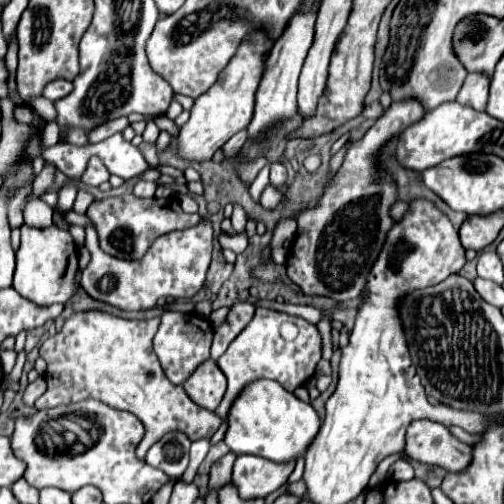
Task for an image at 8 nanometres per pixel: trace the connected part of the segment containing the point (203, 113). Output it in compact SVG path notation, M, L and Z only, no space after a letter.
M255 34L227 64L227 68L221 72L221 78L205 92L201 94L193 108L191 118L185 126L181 126L177 134L177 156L189 164L193 162L205 162L211 160L211 156L239 130L243 130L249 124L249 118L253 116L253 98L261 80L261 70L265 68L265 54L269 52L271 42L267 42L261 34Z

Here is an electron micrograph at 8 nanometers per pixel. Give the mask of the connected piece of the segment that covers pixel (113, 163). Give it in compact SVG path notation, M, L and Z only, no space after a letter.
M119 132L105 138L103 142L91 144L89 148L91 148L93 156L101 158L101 162L105 164L105 168L111 174L121 176L123 180L135 178L151 168L151 164L143 158L139 148L135 148L131 142L123 140L123 136Z

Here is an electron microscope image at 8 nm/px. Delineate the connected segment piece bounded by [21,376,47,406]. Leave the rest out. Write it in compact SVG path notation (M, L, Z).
M39 376L35 382L31 382L31 384L25 388L23 396L21 396L21 398L23 398L23 404L25 404L25 406L33 406L33 402L45 392L45 386L47 386L47 384L45 384L45 378L43 378L43 376Z

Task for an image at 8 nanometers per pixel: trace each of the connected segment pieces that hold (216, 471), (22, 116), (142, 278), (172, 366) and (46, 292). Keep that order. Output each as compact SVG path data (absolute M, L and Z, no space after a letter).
M229 452L229 454L225 454L221 460L217 460L217 462L211 466L209 484L207 484L207 494L209 494L209 492L219 492L221 486L227 486L227 484L229 484L231 468L233 468L235 458L237 458L237 456L235 456L233 452Z
M28 106L16 107L14 111L14 118L18 123L31 124L36 116L36 112Z
M205 218L205 222L201 222L195 228L159 236L141 260L123 260L115 256L109 258L109 254L103 254L103 250L97 246L97 234L95 234L93 224L87 224L85 226L85 248L91 252L91 260L87 268L83 270L81 286L91 298L119 306L123 310L151 310L155 308L155 302L159 298L193 298L205 286L205 276L211 264L211 242L213 242L213 228L211 228L209 218Z
M167 310L167 312L161 314L161 324L159 324L159 330L153 338L153 350L159 356L159 362L165 370L165 376L173 384L179 386L197 370L199 364L209 360L211 342L213 342L211 322L207 322L201 316L191 316L191 314L185 314L185 312Z
M21 226L21 246L17 250L17 270L13 288L37 306L65 304L75 292L77 274L77 250L71 234L59 226L49 226L43 230Z

